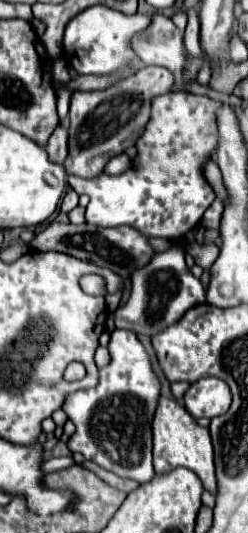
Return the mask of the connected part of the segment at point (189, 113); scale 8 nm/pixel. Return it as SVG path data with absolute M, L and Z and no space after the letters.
M165 93L153 97L151 105L151 119L137 139L137 155L131 161L131 167L117 175L99 175L97 179L83 179L81 177L69 177L69 185L79 195L89 195L89 205L85 209L85 221L99 225L99 227L119 227L119 225L131 225L139 233L147 237L163 237L171 243L185 237L191 229L195 229L207 211L207 207L215 201L215 193L211 185L207 183L203 175L203 165L207 157L213 155L217 147L217 109L221 109L221 103L205 97L205 95L191 95L191 93Z

